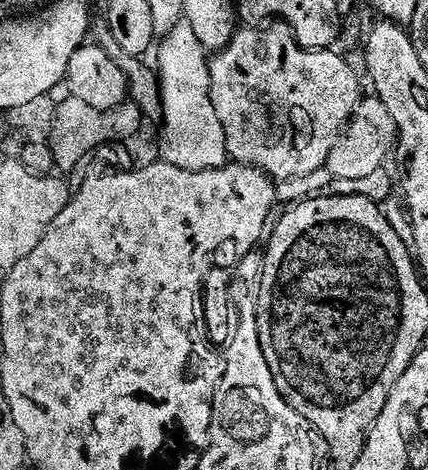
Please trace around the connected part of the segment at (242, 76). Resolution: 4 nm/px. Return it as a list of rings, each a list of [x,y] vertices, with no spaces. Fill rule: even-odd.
[[[274,23],[261,33],[258,27],[242,27],[224,48],[209,58],[210,98],[224,127],[226,152],[231,162],[251,165],[275,182],[310,177],[326,164],[334,144],[346,131],[358,106],[358,77],[338,51],[305,49],[285,23]]]

